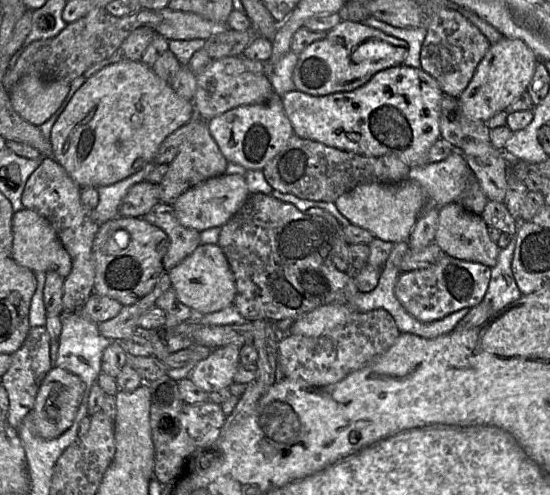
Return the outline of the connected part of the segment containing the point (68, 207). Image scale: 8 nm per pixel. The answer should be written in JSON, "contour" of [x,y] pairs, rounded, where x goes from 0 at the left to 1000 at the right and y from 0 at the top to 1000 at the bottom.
{"contour":[[[84,317],[56,352],[40,392],[40,410],[45,420],[67,426],[95,451],[125,511],[131,543],[116,566],[113,610],[116,632],[142,628],[171,590],[175,531],[167,499],[182,457],[173,444],[171,426],[151,414],[145,376],[96,317]]]}

